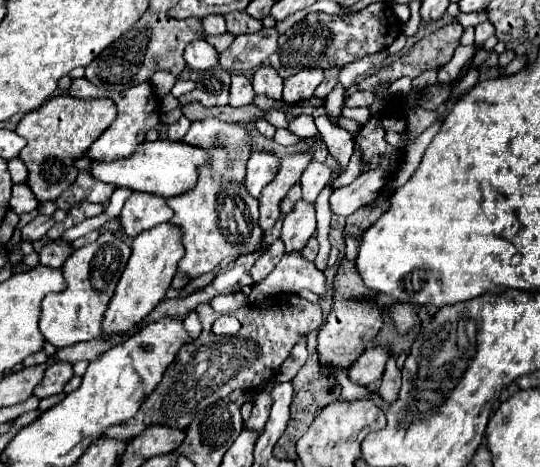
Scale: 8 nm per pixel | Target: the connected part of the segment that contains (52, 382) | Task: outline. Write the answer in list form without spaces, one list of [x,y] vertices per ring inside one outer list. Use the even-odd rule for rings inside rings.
[[[53,362],[45,368],[43,380],[35,386],[35,396],[37,398],[47,398],[53,394],[63,392],[63,386],[71,380],[73,376],[73,364],[71,362]]]

